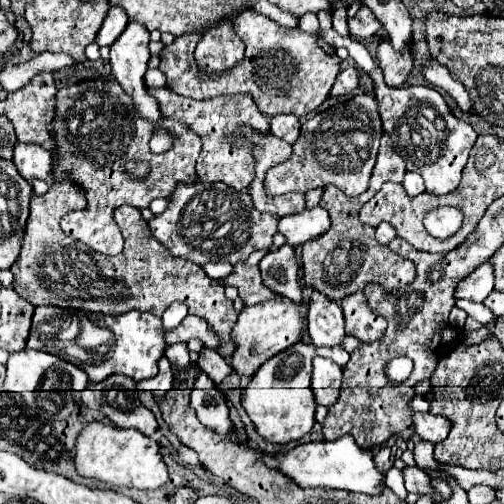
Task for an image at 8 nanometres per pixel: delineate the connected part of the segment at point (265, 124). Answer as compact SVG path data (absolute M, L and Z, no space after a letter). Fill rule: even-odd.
M151 87L149 93L153 97L157 97L161 113L165 117L187 123L187 127L195 135L201 137L203 149L201 149L201 155L197 159L199 181L209 181L209 183L223 181L233 189L245 189L249 185L249 179L253 179L253 155L249 155L249 151L245 151L245 147L233 147L233 143L229 143L229 139L227 139L229 131L233 131L233 127L237 127L237 123L249 123L255 131L269 133L269 121L257 109L257 105L255 105L255 101L249 93L239 93L239 95L233 95L233 97L221 95L221 97L201 99L201 101L181 97L167 87L163 87L163 89Z

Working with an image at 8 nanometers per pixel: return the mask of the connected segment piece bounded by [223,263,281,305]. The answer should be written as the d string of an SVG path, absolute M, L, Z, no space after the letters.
M247 263L233 265L233 273L227 279L223 279L223 283L235 285L239 289L239 297L243 299L245 305L257 305L257 303L281 297L279 293L275 293L263 285L259 267L251 267Z

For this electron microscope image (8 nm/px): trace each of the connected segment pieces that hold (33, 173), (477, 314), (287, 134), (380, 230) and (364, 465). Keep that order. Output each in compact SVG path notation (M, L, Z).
M17 143L13 163L23 179L47 179L53 167L53 155L35 143Z
M457 299L455 305L459 309L463 309L469 317L473 317L479 323L491 323L491 321L495 321L493 313L483 303L473 303L473 301L465 301L465 299Z
M275 115L271 119L271 133L287 143L295 143L295 139L299 135L299 127L301 127L301 123L293 115Z
M381 223L381 225L375 229L375 237L377 237L377 241L379 241L381 245L387 245L395 235L397 235L397 233L395 233L395 229L393 229L389 223Z
M345 435L337 441L321 441L321 443L303 443L285 453L271 455L277 463L277 471L295 481L299 487L329 487L329 489L345 489L373 495L379 491L385 475L373 463L371 453L363 453L353 439L353 435Z

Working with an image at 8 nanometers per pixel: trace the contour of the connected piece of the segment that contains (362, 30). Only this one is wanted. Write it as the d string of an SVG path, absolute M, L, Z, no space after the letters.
M361 5L359 13L353 19L349 19L349 31L357 39L369 39L383 31L383 23L375 19L375 15L373 15L373 11L369 11L369 7Z

